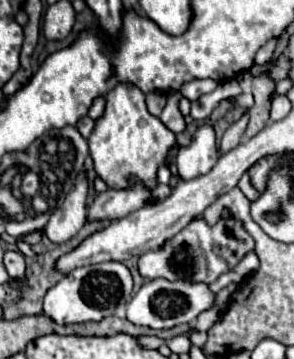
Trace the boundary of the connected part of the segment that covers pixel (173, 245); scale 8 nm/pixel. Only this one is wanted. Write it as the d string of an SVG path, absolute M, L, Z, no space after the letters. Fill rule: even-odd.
M232 216L230 220L218 220L214 226L206 224L204 218L194 218L184 230L180 230L174 238L170 238L162 248L150 250L140 256L138 268L144 278L166 278L166 280L176 280L176 278L186 278L194 282L206 282L212 284L220 274L228 272L238 260L248 252L254 250L254 240L250 234L242 228L242 224ZM222 244L236 244L236 254L226 254L222 250Z

